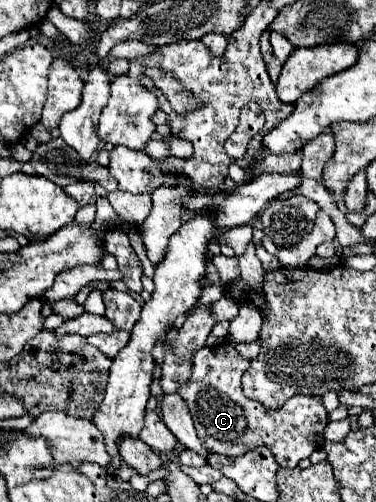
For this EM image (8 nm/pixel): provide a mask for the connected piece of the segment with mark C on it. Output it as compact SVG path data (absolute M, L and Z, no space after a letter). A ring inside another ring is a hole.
M219 343L203 347L193 357L193 375L179 387L179 395L189 407L197 437L211 453L239 457L257 447L267 446L282 468L293 469L301 459L307 459L323 445L329 411L325 409L321 395L295 395L277 411L247 399L241 393L241 375L247 371L249 363L251 361L241 357L233 345Z

